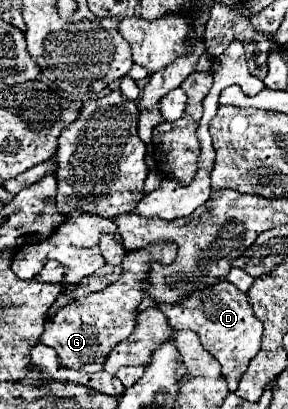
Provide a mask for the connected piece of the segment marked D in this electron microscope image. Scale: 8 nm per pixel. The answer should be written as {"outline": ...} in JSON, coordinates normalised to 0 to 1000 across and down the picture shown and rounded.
{"outline":[[[760,687],[726,707],[670,711],[622,746],[559,741],[545,751],[573,765],[594,804],[656,804],[691,819],[698,844],[767,888],[767,912],[788,932],[795,956],[816,956],[837,917],[865,897],[865,883],[899,863],[913,814],[913,790],[878,770],[858,721],[837,716],[809,692]]]}

